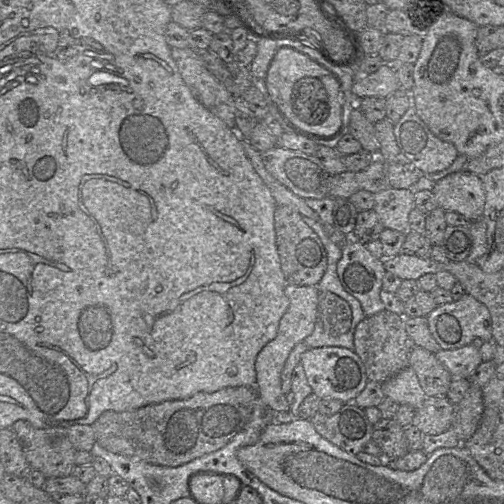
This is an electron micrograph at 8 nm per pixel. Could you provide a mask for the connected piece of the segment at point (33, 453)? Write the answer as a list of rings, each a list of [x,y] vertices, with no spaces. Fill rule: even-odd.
[[[18,420],[10,428],[18,435],[25,457],[32,468],[41,471],[47,478],[72,474],[77,450],[68,437],[67,427],[37,428],[26,420]]]

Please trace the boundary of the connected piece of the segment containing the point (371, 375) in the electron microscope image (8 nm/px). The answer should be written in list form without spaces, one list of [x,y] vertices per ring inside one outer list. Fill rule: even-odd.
[[[385,310],[366,316],[354,330],[353,350],[363,362],[367,378],[371,382],[384,383],[409,367],[409,354],[412,347],[412,341],[405,330],[404,317]]]

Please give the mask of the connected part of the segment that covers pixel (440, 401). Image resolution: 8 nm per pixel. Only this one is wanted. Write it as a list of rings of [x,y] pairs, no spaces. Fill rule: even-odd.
[[[446,396],[427,397],[423,404],[415,409],[412,426],[424,435],[437,435],[447,431],[453,421],[455,405]]]

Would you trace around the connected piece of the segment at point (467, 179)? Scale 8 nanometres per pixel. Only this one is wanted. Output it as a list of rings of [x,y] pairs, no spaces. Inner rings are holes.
[[[467,170],[452,173],[435,182],[432,193],[445,212],[457,213],[469,221],[483,216],[486,194],[479,175]]]

